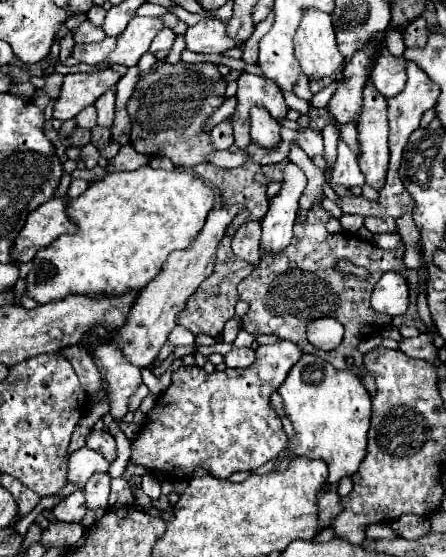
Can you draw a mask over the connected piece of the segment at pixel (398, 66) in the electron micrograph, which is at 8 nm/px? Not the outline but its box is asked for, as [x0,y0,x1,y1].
[370,53,406,97]

